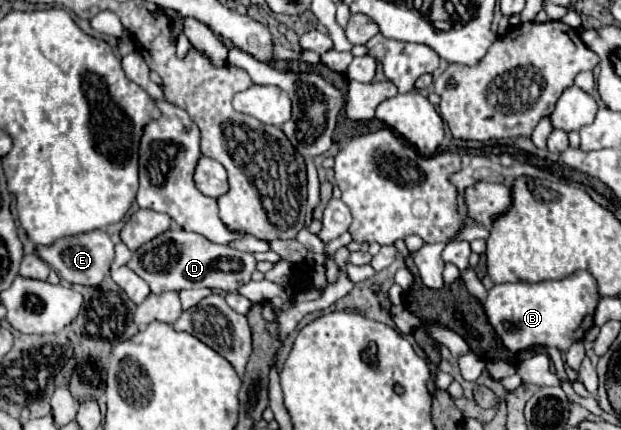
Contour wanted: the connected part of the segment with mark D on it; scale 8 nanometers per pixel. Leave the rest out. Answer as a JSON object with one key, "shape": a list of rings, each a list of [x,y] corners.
{"shape":[[[169,229],[157,235],[133,251],[131,261],[127,263],[127,267],[151,287],[151,293],[157,295],[181,289],[211,289],[231,293],[251,279],[255,265],[257,261],[251,253],[243,253],[227,245],[215,245],[199,233],[189,233],[185,229]]]}

